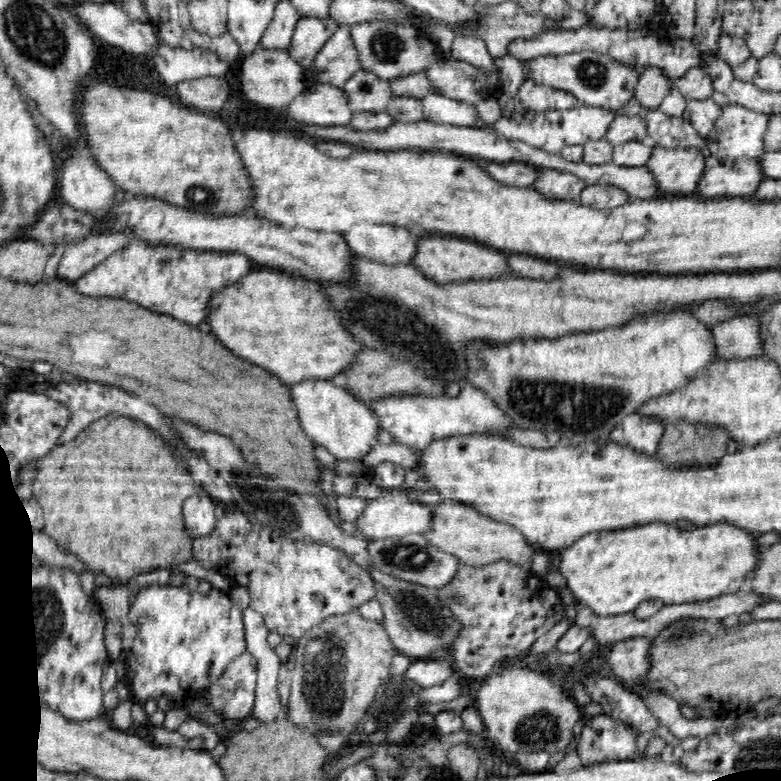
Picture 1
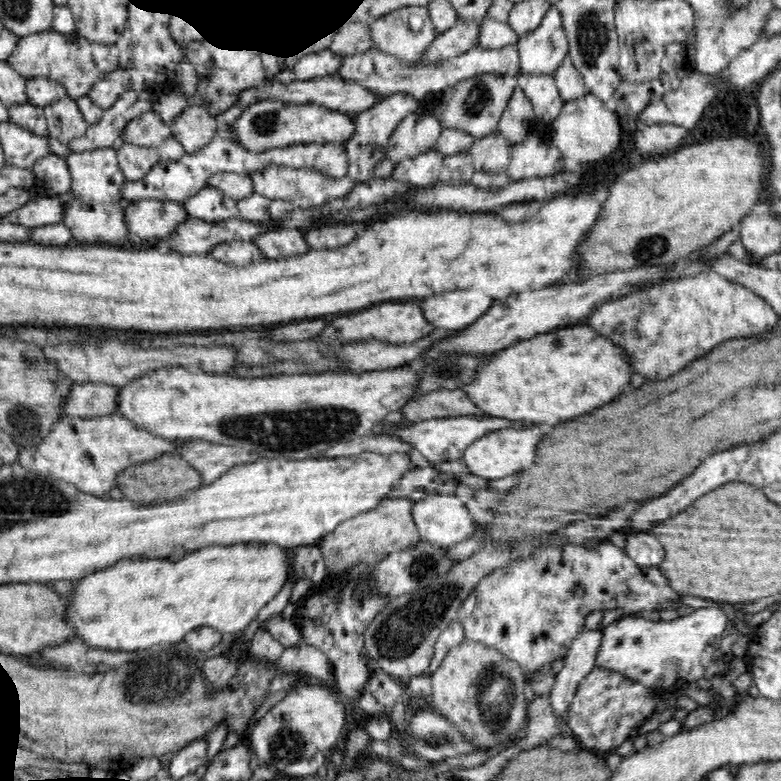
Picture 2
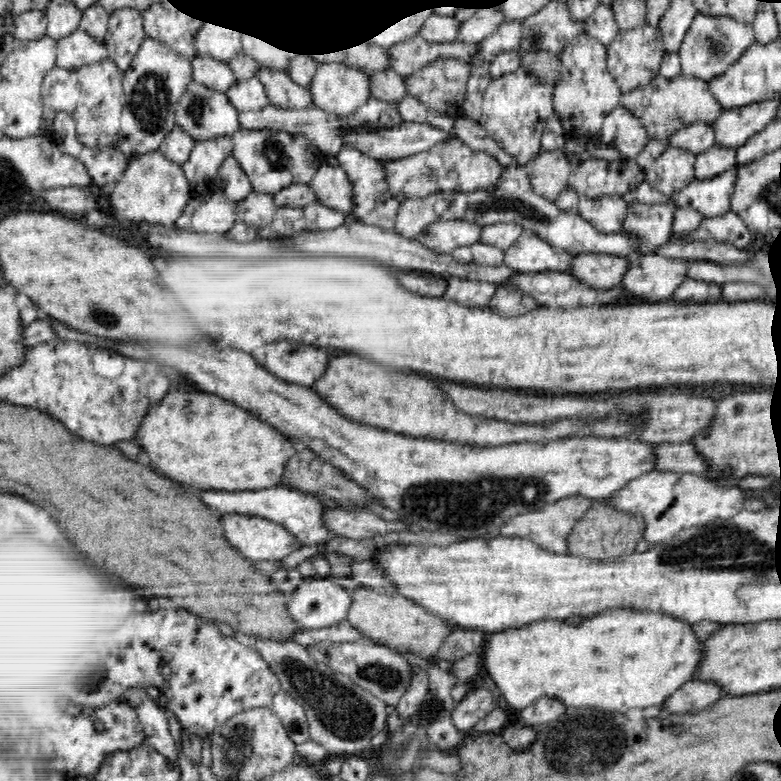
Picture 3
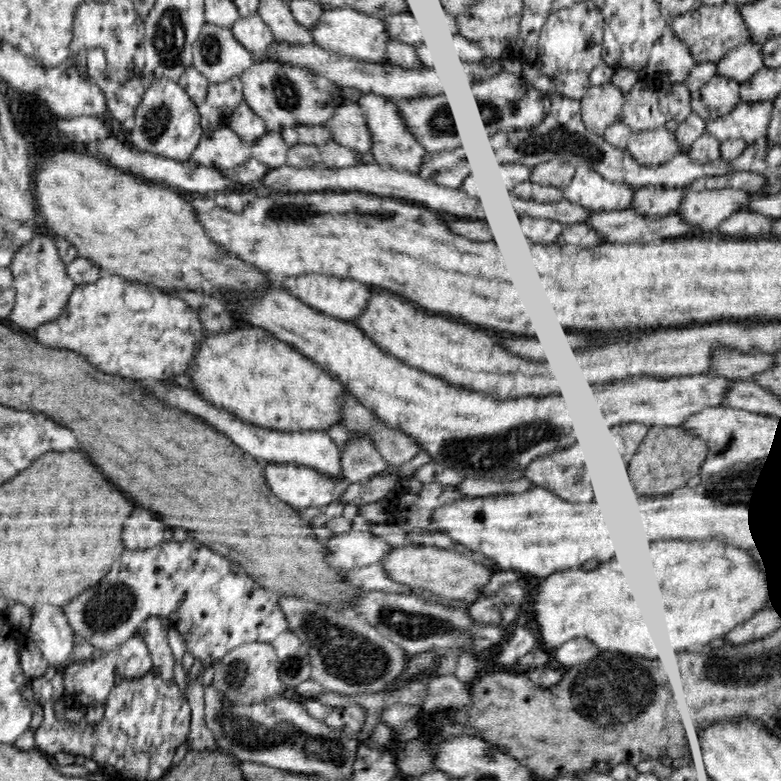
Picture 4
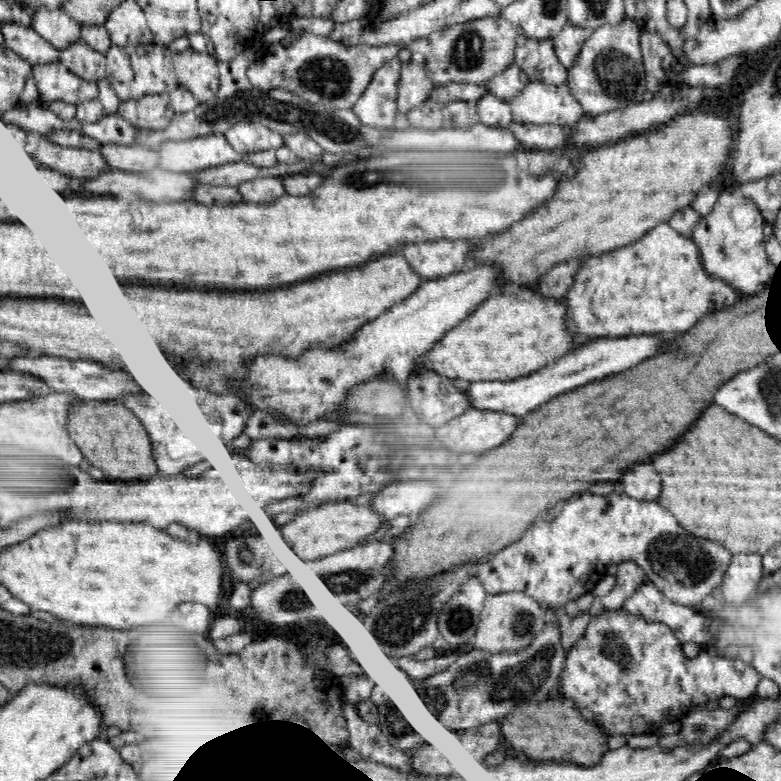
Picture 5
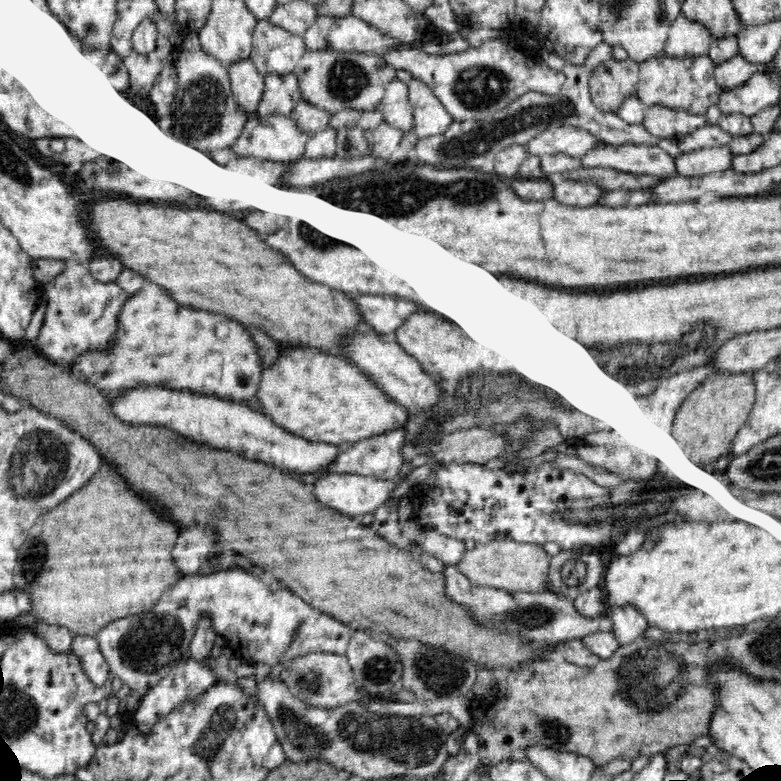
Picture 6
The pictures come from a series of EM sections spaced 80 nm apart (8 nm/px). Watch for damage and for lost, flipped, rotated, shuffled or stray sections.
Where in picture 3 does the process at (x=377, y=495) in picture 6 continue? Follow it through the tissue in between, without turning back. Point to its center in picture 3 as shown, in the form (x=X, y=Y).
(x=258, y=539)

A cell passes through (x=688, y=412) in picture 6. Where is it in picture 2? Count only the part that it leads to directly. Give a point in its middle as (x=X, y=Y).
(x=157, y=481)

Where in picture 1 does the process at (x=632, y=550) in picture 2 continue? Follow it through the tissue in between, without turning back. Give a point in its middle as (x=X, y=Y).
(x=199, y=515)

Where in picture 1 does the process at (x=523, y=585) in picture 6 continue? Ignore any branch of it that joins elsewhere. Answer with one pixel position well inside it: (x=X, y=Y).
(x=475, y=542)

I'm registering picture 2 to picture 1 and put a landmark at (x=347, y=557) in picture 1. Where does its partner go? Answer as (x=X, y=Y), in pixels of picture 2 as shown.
(x=487, y=575)

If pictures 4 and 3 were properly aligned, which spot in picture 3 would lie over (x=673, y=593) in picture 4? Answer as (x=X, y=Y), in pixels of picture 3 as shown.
(x=628, y=656)

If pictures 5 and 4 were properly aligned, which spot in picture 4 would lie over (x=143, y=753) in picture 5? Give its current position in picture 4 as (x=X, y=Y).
(x=631, y=780)

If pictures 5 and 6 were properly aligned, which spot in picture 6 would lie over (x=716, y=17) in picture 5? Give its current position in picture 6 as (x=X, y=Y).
(x=106, y=48)

